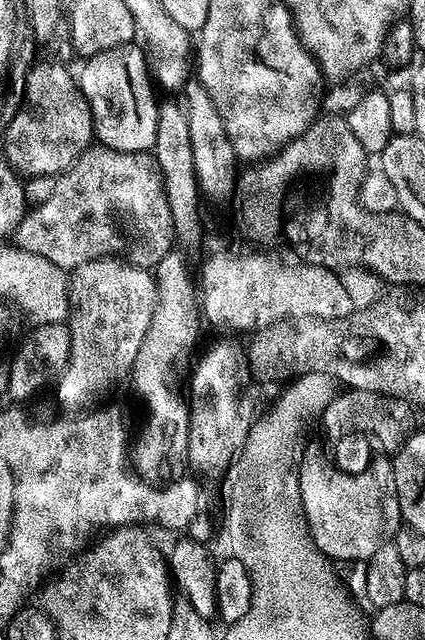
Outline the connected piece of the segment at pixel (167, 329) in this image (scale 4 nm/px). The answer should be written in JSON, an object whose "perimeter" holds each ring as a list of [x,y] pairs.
{"perimeter":[[[173,250],[155,265],[155,305],[149,318],[141,350],[131,367],[130,383],[135,383],[135,392],[143,399],[147,417],[139,437],[134,437],[129,456],[133,468],[152,486],[184,479],[183,467],[188,467],[187,443],[189,442],[190,414],[184,393],[179,393],[179,368],[187,364],[195,343],[199,340],[201,300],[197,286],[187,274],[187,259],[184,253]]]}

